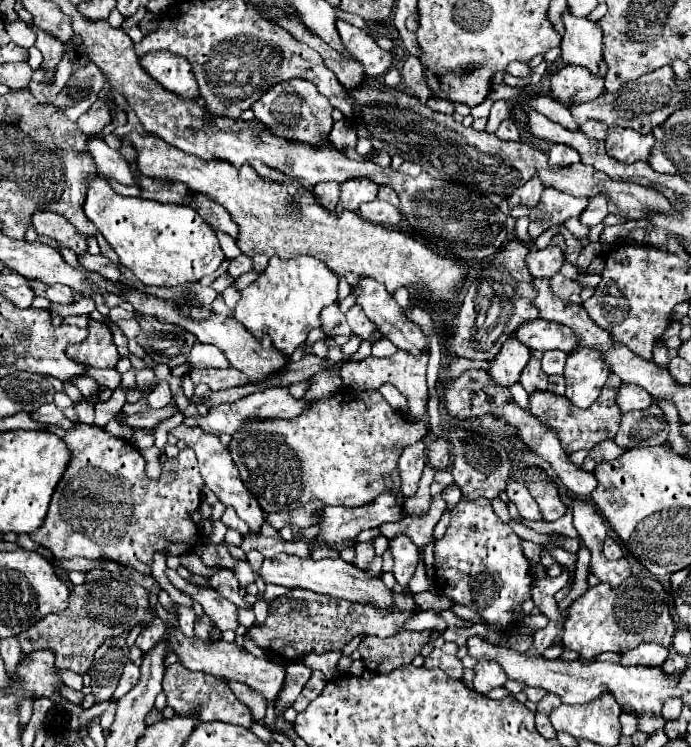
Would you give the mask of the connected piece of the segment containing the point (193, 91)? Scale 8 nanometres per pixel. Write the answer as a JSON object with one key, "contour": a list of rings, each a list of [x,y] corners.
{"contour":[[[147,52],[141,58],[141,66],[147,70],[149,76],[153,76],[161,86],[167,90],[183,96],[183,98],[199,98],[197,82],[191,70],[191,64],[187,64],[187,58],[175,56],[171,52]]]}

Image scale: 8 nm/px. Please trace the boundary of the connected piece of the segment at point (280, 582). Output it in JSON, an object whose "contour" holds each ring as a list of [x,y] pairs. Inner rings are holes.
{"contour":[[[279,554],[277,558],[265,558],[261,564],[261,570],[253,570],[251,564],[247,560],[237,560],[235,570],[231,570],[233,576],[237,578],[239,586],[247,588],[249,584],[253,584],[259,576],[265,580],[265,584],[275,584],[275,586],[285,586],[285,588],[307,588],[319,594],[331,594],[349,602],[371,602],[377,608],[389,608],[393,606],[393,598],[389,588],[381,582],[381,578],[371,578],[367,576],[367,572],[355,568],[353,564],[347,564],[341,558],[323,558],[323,560],[315,560],[311,556],[295,556],[295,554]]]}

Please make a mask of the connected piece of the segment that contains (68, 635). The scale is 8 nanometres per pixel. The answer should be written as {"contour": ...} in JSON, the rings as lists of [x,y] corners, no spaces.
{"contour":[[[89,570],[87,580],[81,586],[73,586],[69,594],[69,606],[61,614],[49,614],[35,622],[29,630],[17,634],[15,638],[21,644],[23,654],[51,648],[57,656],[59,668],[69,668],[77,674],[85,674],[91,666],[93,654],[99,642],[107,636],[119,636],[123,630],[131,630],[135,624],[147,626],[155,610],[149,612],[149,592],[135,582],[127,580],[121,574],[113,574],[107,570]]]}

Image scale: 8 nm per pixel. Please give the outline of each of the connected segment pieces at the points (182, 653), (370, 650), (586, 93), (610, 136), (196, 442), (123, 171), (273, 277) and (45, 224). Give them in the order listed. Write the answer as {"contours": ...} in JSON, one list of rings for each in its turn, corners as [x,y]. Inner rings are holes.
{"contours":[[[[179,628],[169,632],[169,644],[173,648],[173,652],[177,652],[179,662],[183,662],[183,666],[187,666],[189,670],[199,670],[205,674],[215,674],[215,676],[223,676],[227,680],[237,680],[243,682],[247,686],[251,686],[253,690],[261,692],[267,700],[269,700],[269,708],[267,708],[267,716],[265,716],[265,724],[267,726],[275,726],[277,716],[273,712],[273,700],[277,698],[283,678],[285,678],[285,668],[277,666],[275,662],[271,662],[269,658],[255,658],[253,654],[245,654],[237,648],[235,642],[203,642],[201,638],[187,638]]],[[[401,630],[395,636],[389,638],[377,638],[367,636],[359,644],[361,660],[367,670],[377,674],[387,674],[399,666],[411,664],[411,660],[419,654],[421,646],[429,642],[429,632],[413,632],[413,630]]],[[[565,66],[551,76],[551,98],[565,106],[595,100],[603,92],[603,74],[595,76],[583,66]]],[[[609,128],[607,130],[607,154],[619,162],[639,162],[649,160],[651,146],[655,144],[653,134],[639,134],[627,128]]],[[[177,426],[173,430],[169,430],[177,440],[183,440],[189,448],[195,450],[197,454],[197,460],[199,460],[199,470],[201,470],[201,476],[205,480],[205,484],[215,492],[215,496],[225,504],[225,506],[233,506],[237,516],[241,520],[245,520],[249,524],[249,528],[253,532],[257,532],[263,524],[263,510],[259,506],[259,502],[255,500],[255,496],[243,486],[241,478],[239,478],[239,470],[229,454],[229,450],[219,442],[219,436],[215,434],[207,434],[205,430],[201,430],[199,426]]],[[[99,136],[89,138],[87,150],[95,158],[101,176],[113,178],[113,180],[117,180],[119,184],[125,184],[125,186],[135,186],[139,182],[135,178],[129,162],[121,156],[121,152],[109,148],[103,138],[99,138]]],[[[273,256],[265,272],[261,272],[259,278],[241,292],[241,300],[237,302],[233,316],[257,338],[261,338],[265,330],[269,330],[273,346],[277,350],[283,350],[283,354],[291,356],[295,348],[299,348],[307,340],[307,334],[313,328],[321,326],[321,310],[335,304],[335,300],[337,276],[327,270],[325,262],[319,262],[311,256],[299,256],[289,260]]],[[[38,210],[32,216],[32,225],[38,235],[51,236],[59,244],[71,248],[75,254],[87,252],[87,240],[59,214]]]]}

